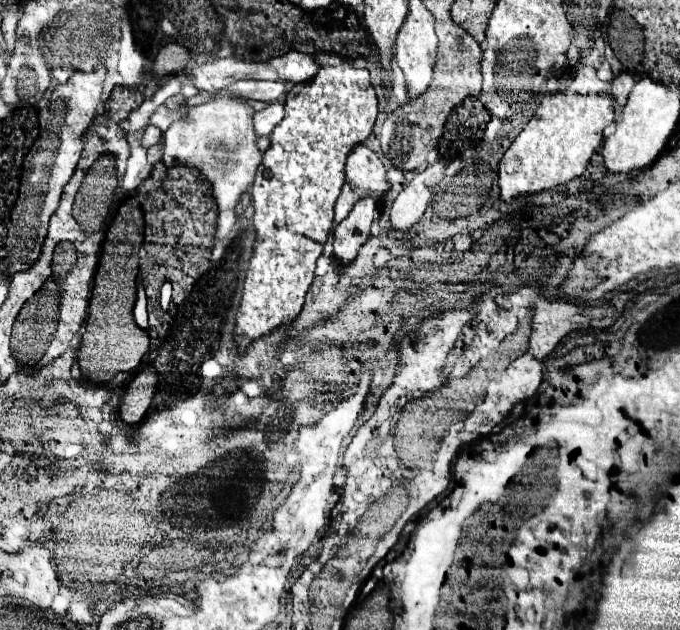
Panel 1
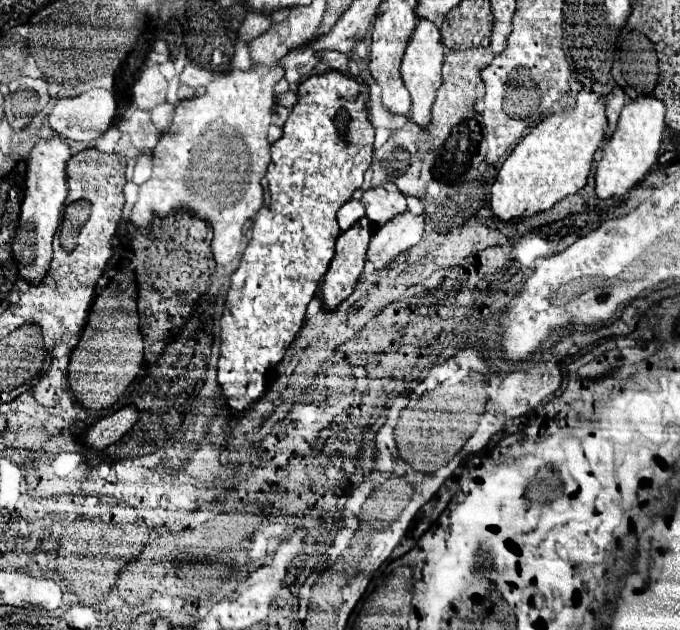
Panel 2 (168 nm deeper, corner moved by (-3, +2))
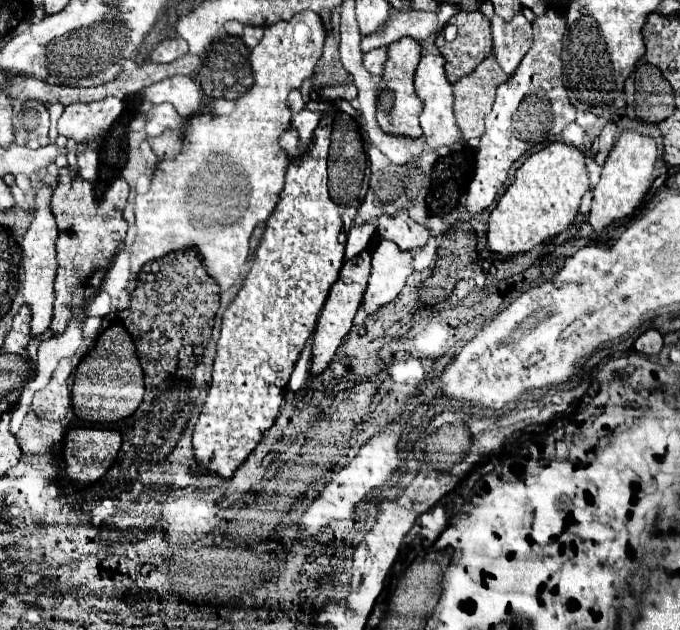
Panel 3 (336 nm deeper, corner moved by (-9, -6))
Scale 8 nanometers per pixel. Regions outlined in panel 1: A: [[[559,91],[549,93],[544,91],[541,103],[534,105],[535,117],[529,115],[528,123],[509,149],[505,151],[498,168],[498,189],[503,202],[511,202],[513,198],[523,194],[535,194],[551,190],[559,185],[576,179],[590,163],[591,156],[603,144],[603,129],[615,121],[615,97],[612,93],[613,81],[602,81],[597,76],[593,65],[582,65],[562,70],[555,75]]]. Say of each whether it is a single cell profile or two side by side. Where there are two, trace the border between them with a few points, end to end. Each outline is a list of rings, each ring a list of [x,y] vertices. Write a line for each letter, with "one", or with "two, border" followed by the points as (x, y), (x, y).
A: one

